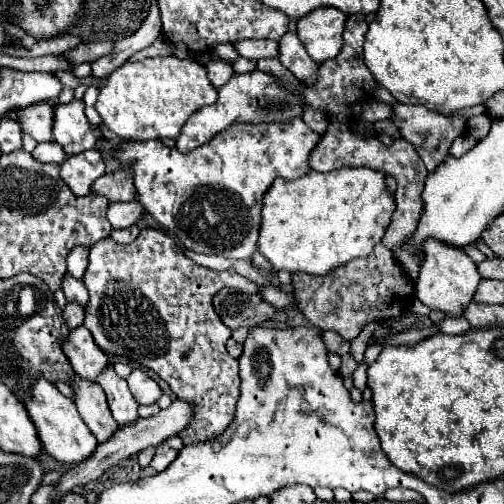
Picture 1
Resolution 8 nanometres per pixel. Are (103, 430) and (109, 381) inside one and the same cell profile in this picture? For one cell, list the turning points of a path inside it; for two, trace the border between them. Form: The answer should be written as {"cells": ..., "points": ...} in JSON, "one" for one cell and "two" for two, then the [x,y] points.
{"cells":"two","points":[[97,382],[106,394],[112,417],[114,417],[119,427]]}

